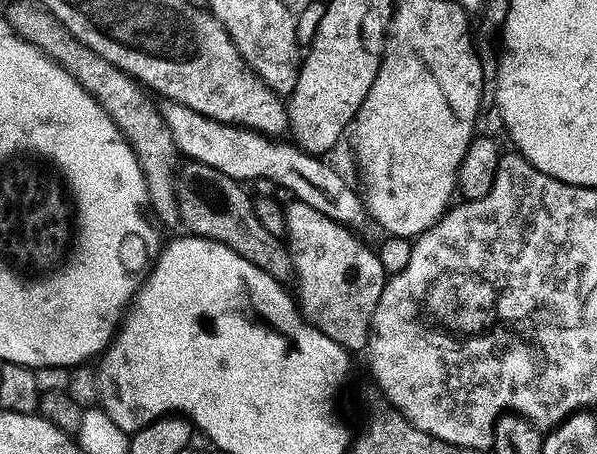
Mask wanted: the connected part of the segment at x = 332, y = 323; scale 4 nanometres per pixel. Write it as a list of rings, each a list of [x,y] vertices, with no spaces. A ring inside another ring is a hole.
[[[295,200],[284,209],[285,241],[293,260],[294,280],[295,283],[298,282],[296,296],[303,317],[330,339],[336,340],[348,352],[365,351],[369,347],[372,316],[375,315],[376,304],[379,303],[388,277],[377,251],[372,246],[366,246],[355,231],[324,216],[322,212],[317,212],[311,205]]]

